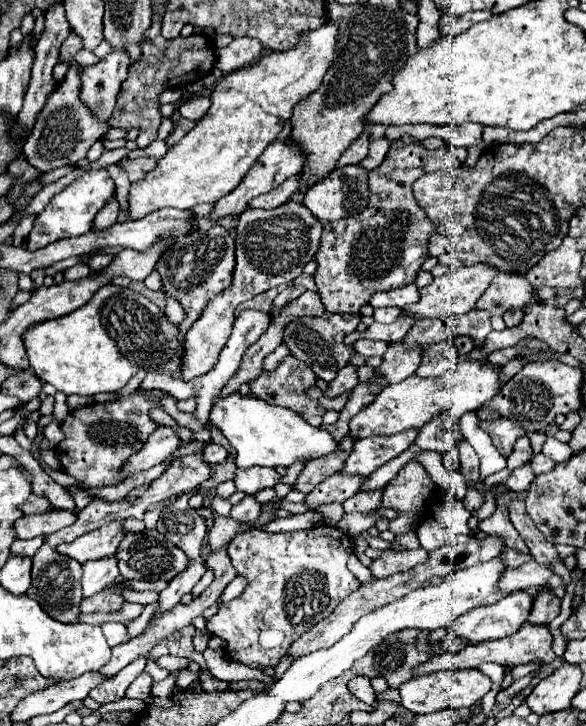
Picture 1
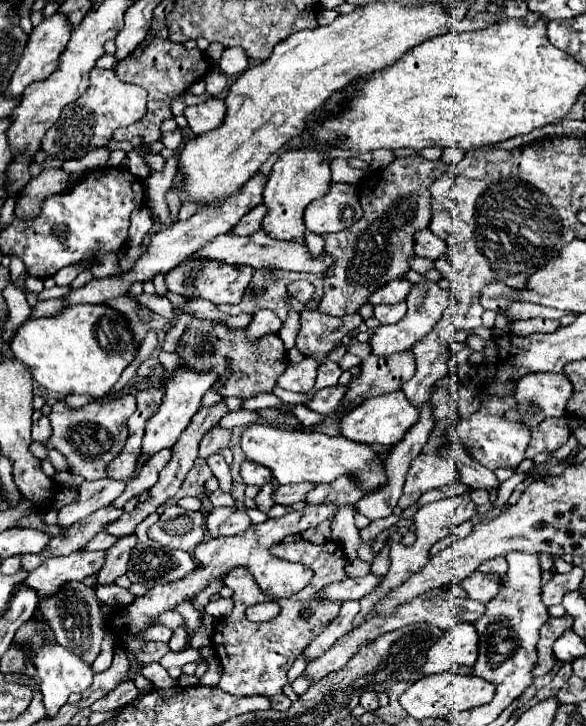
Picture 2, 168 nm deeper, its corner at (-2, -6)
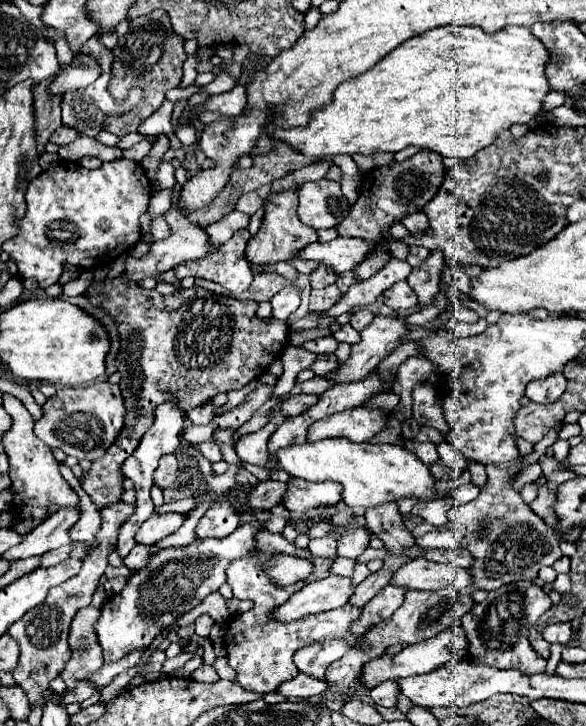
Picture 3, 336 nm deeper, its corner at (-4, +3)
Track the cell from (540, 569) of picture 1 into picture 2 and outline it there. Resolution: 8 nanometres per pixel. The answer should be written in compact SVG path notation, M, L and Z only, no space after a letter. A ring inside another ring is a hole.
M476 572L476 574L456 582L456 586L462 588L468 594L468 598L474 598L474 600L480 600L480 602L488 602L500 592L500 578L494 576L494 574Z

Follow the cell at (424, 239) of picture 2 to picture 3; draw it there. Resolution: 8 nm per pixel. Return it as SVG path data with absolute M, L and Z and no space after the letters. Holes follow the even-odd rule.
M422 211L404 217L404 219L402 219L402 225L404 225L410 233L424 233L424 231L430 227L428 217L426 217L426 213L422 213Z

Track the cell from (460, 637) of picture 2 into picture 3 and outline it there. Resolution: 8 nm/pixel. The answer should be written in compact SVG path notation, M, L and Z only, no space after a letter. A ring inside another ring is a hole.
M454 625L450 629L444 629L442 633L438 633L436 637L428 639L428 641L422 641L422 643L416 643L416 645L410 645L410 647L404 647L394 659L390 659L388 655L382 655L374 661L368 661L362 669L362 675L360 675L360 681L372 689L374 685L380 685L382 681L392 681L392 679L402 679L402 677L414 677L414 675L426 675L438 667L442 667L444 663L452 661L452 659L460 659L468 653L468 641L466 641L466 633L462 633L462 625Z

